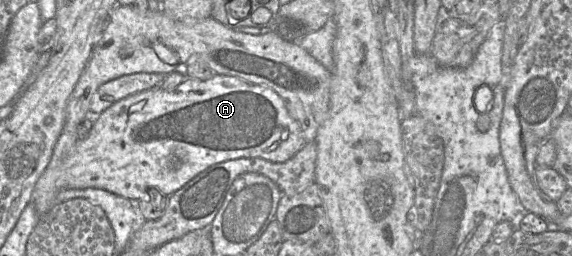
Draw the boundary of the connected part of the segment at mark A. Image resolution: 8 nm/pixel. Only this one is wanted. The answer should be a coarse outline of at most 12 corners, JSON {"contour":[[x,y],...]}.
{"contour":[[187,77],[121,99],[60,190],[169,197],[238,158],[305,144],[271,88]]}

